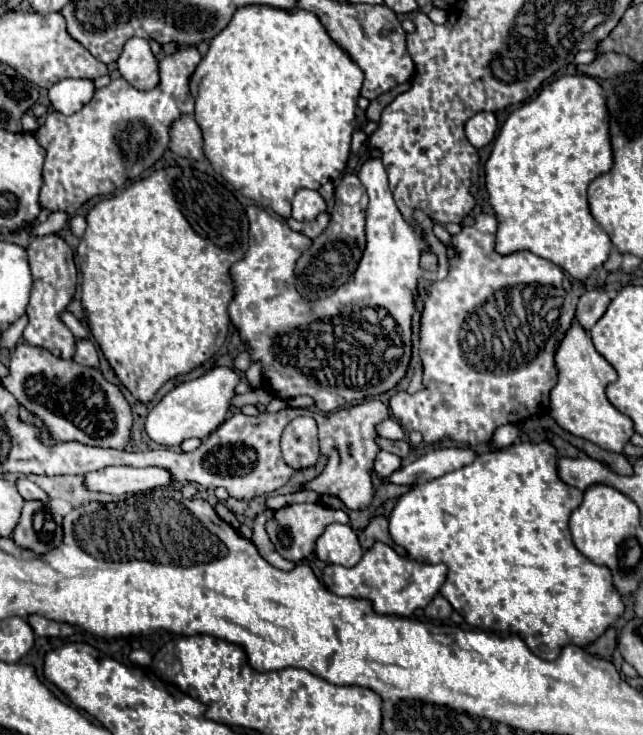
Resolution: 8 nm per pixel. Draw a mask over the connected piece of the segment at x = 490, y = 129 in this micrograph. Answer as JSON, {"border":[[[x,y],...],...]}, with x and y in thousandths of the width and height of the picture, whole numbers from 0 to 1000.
{"border":[[[745,152],[736,161],[729,161],[723,169],[726,190],[739,201],[757,199],[770,188],[770,180],[773,180],[773,163],[764,152]]]}

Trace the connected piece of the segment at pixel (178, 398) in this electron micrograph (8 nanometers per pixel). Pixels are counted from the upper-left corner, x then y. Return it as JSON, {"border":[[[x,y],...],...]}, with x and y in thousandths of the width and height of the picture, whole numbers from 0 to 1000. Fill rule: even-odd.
{"border":[[[337,498],[328,506],[316,509],[306,517],[272,525],[253,539],[253,544],[232,561],[226,571],[226,585],[235,599],[250,607],[275,607],[288,596],[319,596],[325,593],[350,569],[365,539],[365,525],[375,520],[375,512],[362,501]]]}

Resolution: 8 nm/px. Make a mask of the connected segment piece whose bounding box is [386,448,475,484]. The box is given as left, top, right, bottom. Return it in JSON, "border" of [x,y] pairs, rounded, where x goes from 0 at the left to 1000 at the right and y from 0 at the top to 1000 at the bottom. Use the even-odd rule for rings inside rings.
{"border":[[[683,610],[649,623],[633,634],[624,634],[600,653],[613,659],[658,659],[689,648],[692,642],[711,639],[736,629],[736,623],[739,623],[739,615],[733,615],[729,610]]]}

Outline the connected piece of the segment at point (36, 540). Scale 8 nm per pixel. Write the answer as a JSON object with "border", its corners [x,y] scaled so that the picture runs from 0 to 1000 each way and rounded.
{"border":[[[42,680],[17,732],[33,746],[48,746],[58,754],[70,754],[95,740],[95,707],[95,702],[79,697],[73,683]]]}

